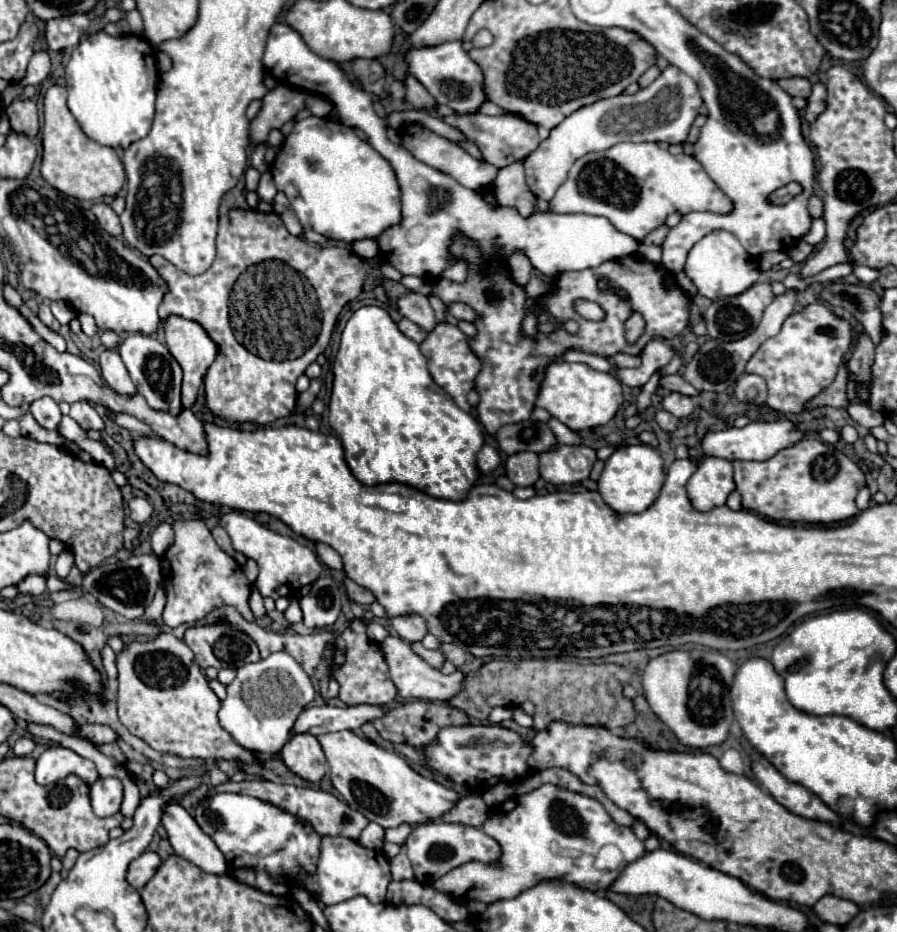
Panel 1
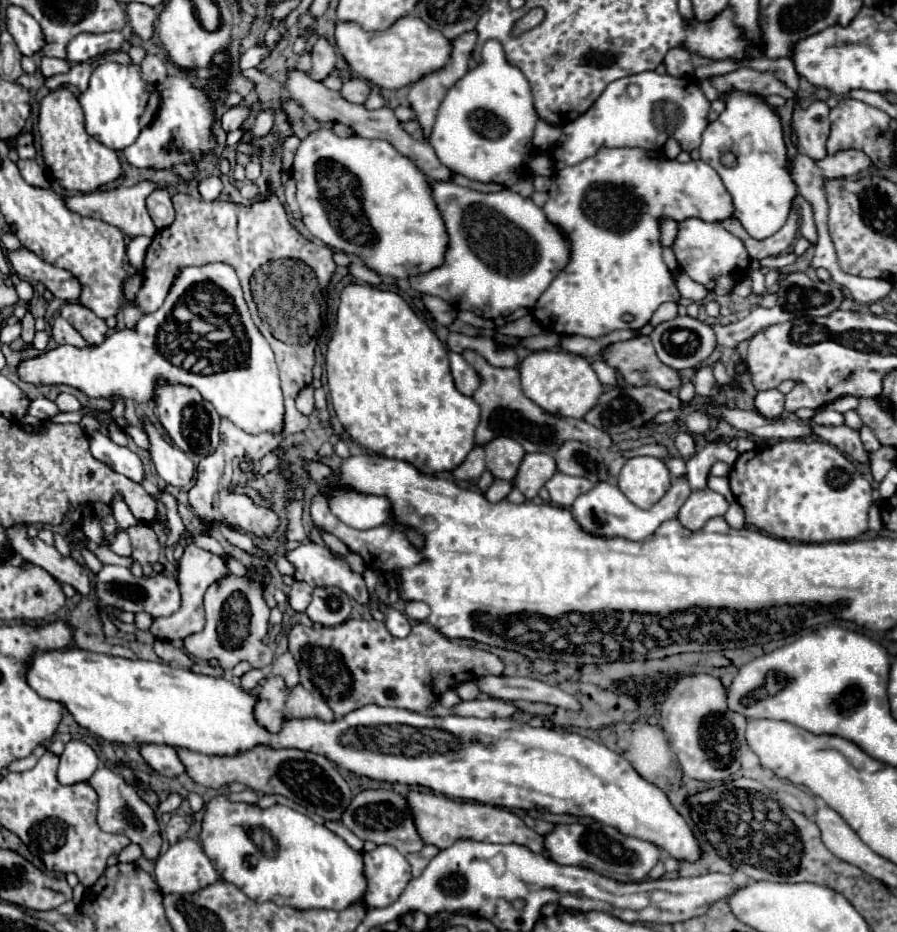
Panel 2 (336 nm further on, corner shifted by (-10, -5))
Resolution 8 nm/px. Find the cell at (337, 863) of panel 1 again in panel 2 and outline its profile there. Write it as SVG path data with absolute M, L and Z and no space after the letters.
M378 845L374 851L364 853L364 869L368 879L364 907L368 909L394 903L412 879L408 861L390 845Z

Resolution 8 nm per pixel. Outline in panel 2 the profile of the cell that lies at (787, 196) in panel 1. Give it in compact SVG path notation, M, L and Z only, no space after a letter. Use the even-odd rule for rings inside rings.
M602 147L598 155L574 165L560 169L552 177L548 191L548 201L542 207L548 221L556 225L570 241L570 263L556 275L550 287L542 293L538 303L532 307L532 317L540 323L544 331L558 335L582 335L582 337L602 337L616 329L640 329L666 301L678 301L680 293L676 289L674 277L662 259L658 217L666 215L670 219L682 221L688 217L698 217L704 221L722 221L732 217L734 205L730 193L726 191L720 175L704 161L678 163L664 159L660 153L652 157L646 149L608 149ZM622 315L632 315L632 321L624 321Z

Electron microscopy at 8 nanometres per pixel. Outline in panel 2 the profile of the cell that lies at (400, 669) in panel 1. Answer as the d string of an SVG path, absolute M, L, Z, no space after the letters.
M506 675L482 677L478 679L478 687L482 693L496 699L532 701L532 703L546 703L562 709L580 711L580 703L572 695L530 677L506 677Z

